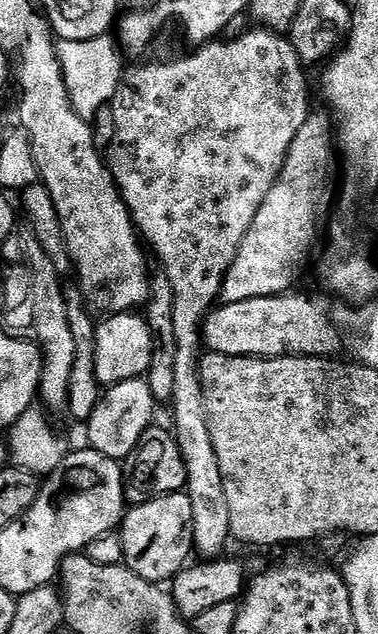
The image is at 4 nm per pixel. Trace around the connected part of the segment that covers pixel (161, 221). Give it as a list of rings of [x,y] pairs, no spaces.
[[[257,30],[259,32],[245,32],[242,34],[238,40],[225,40],[222,39],[220,42],[210,42],[207,44],[200,45],[196,50],[190,51],[193,52],[190,56],[185,56],[182,60],[173,60],[170,64],[161,64],[156,68],[153,64],[145,64],[142,68],[133,68],[124,73],[121,78],[121,84],[118,86],[117,93],[114,94],[111,101],[111,109],[113,108],[113,141],[109,144],[109,156],[107,152],[107,163],[109,165],[109,173],[113,176],[113,180],[117,183],[117,189],[121,191],[121,200],[129,207],[129,214],[133,218],[133,223],[139,233],[140,239],[144,241],[146,245],[151,249],[153,247],[153,252],[157,255],[157,260],[161,263],[159,266],[160,271],[164,273],[167,279],[169,279],[171,290],[174,294],[174,324],[175,324],[175,358],[174,358],[174,370],[173,370],[173,394],[172,398],[169,401],[171,407],[173,407],[173,426],[171,425],[171,433],[174,439],[176,440],[179,448],[180,454],[182,454],[183,462],[186,466],[186,484],[185,488],[188,491],[189,497],[191,498],[191,518],[193,519],[193,547],[198,553],[202,552],[202,557],[205,558],[217,558],[222,555],[221,552],[225,548],[225,543],[230,543],[231,537],[229,534],[229,515],[227,514],[227,494],[223,494],[223,480],[221,478],[221,471],[219,470],[219,458],[215,458],[215,446],[211,446],[211,430],[207,426],[205,421],[205,403],[203,402],[202,396],[202,386],[200,380],[200,371],[199,371],[199,357],[203,352],[203,325],[205,322],[205,317],[209,315],[211,309],[218,303],[217,295],[221,292],[221,287],[225,284],[225,279],[229,276],[229,267],[236,265],[238,263],[240,254],[241,254],[241,243],[243,242],[244,236],[247,234],[247,230],[251,226],[251,222],[255,222],[255,214],[259,214],[259,206],[263,206],[263,198],[267,198],[267,194],[271,190],[271,186],[279,178],[279,174],[283,170],[283,162],[287,158],[287,150],[291,150],[291,142],[295,142],[295,134],[299,130],[303,130],[303,122],[307,122],[311,111],[311,105],[309,105],[309,84],[305,81],[305,72],[306,69],[301,63],[301,59],[295,54],[293,45],[289,43],[288,39],[284,35],[278,34],[276,31],[268,30]]]

